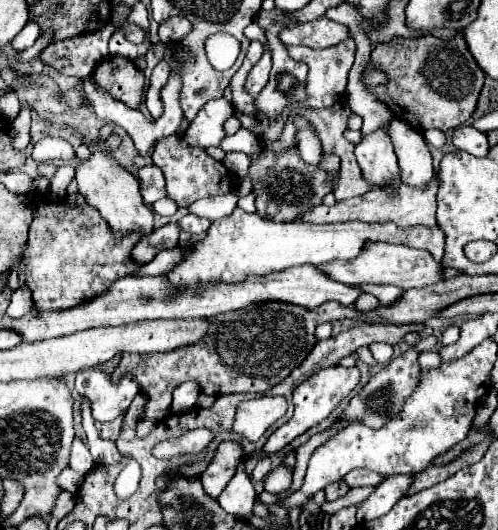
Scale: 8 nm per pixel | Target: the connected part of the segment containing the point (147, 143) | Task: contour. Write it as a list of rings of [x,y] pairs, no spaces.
[[[172,42],[170,46],[172,46],[172,48],[166,48],[166,58],[164,58],[164,62],[170,66],[170,76],[168,82],[164,84],[164,88],[160,90],[162,104],[164,104],[164,112],[162,112],[162,116],[157,120],[143,120],[143,114],[140,110],[131,109],[126,106],[124,102],[120,102],[120,100],[116,100],[114,96],[110,96],[110,92],[102,90],[102,86],[98,86],[92,76],[88,76],[88,78],[84,80],[84,92],[86,92],[88,102],[90,102],[92,108],[94,108],[96,116],[98,116],[100,120],[106,120],[106,122],[112,122],[112,124],[116,124],[116,126],[122,126],[122,128],[130,134],[130,138],[134,140],[134,146],[140,150],[140,154],[146,152],[146,150],[150,150],[158,140],[162,140],[162,138],[166,138],[166,136],[170,136],[170,134],[178,134],[180,124],[182,124],[182,120],[184,120],[184,114],[182,114],[182,108],[180,108],[180,88],[182,88],[182,80],[179,75],[179,70],[192,58],[192,54],[190,54],[190,52],[186,50],[186,46],[180,44],[180,42]]]

